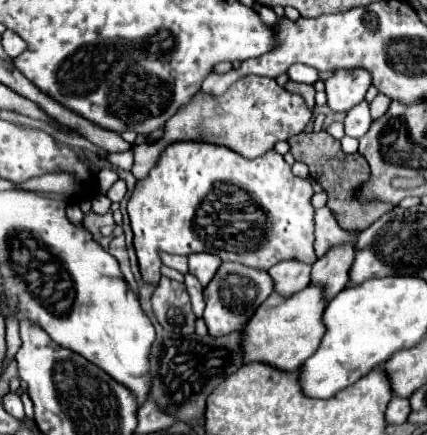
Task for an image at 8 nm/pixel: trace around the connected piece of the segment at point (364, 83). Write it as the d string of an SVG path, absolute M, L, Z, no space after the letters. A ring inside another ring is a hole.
M342 69L326 81L328 105L334 111L350 111L358 105L372 85L370 73L364 69Z

